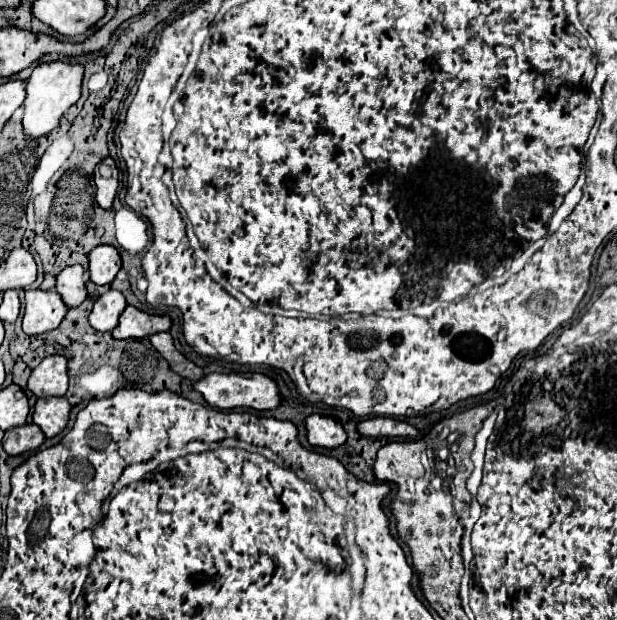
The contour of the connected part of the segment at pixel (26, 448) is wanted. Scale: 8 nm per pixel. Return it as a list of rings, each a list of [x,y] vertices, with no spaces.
[[[29,423],[29,425],[7,429],[3,437],[3,449],[7,451],[7,455],[13,457],[13,455],[35,451],[43,441],[45,441],[43,431],[35,423]]]

